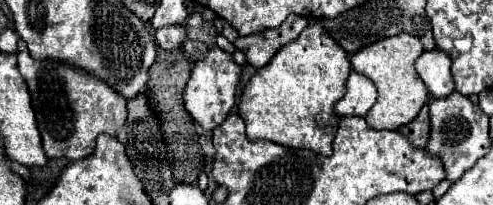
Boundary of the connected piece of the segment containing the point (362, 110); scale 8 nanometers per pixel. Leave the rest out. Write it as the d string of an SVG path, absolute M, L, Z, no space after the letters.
M350 72L346 94L336 102L338 116L364 116L376 102L376 86L358 72Z

